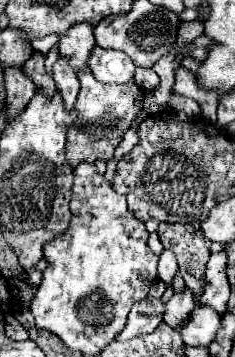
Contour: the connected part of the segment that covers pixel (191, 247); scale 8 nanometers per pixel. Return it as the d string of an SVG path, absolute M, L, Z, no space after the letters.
M161 222L157 228L159 240L165 250L171 250L179 260L179 274L185 286L191 288L195 302L201 304L205 264L211 256L211 240L199 232L199 224L167 224Z

